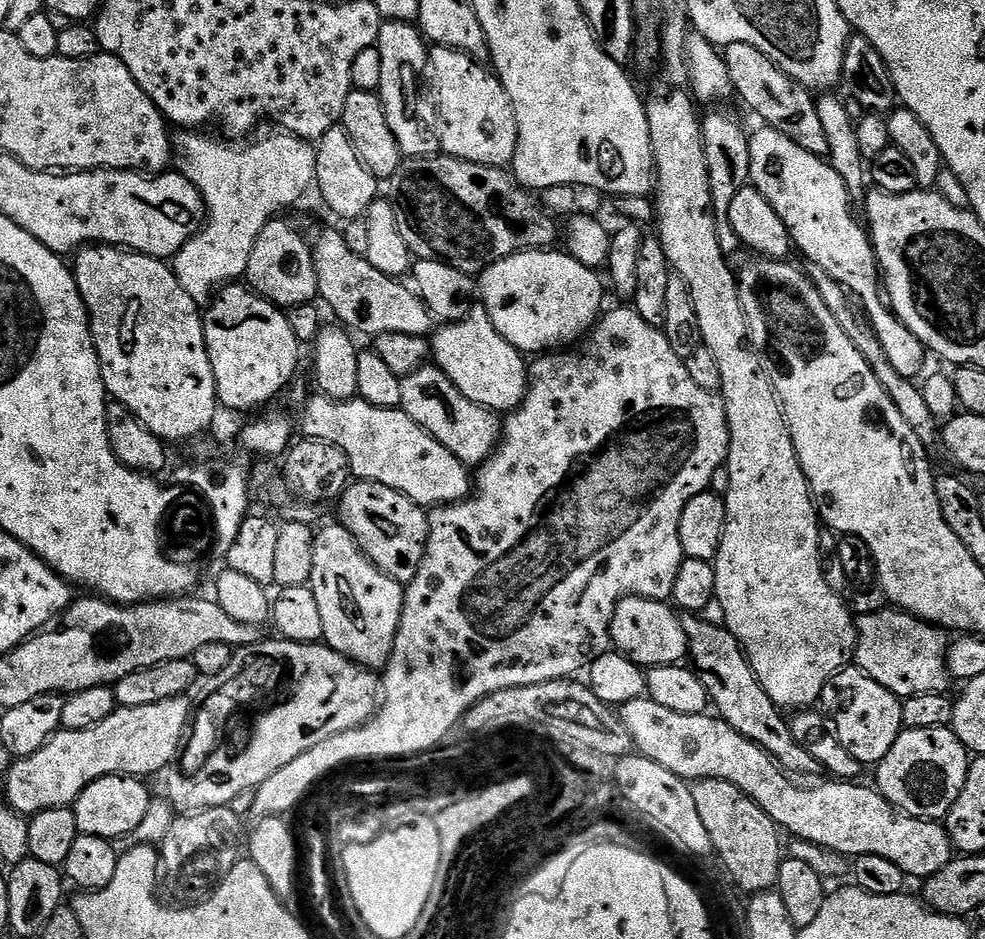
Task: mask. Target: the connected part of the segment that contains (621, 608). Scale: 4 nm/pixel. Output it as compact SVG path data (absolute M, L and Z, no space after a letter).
M641 596L619 600L614 610L610 640L615 651L641 666L680 664L688 656L688 635L682 630L679 615L662 600L647 600Z

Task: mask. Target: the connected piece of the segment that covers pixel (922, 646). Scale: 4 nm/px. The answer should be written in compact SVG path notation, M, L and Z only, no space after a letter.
M881 610L866 614L856 620L854 664L870 678L874 678L874 682L886 686L886 690L901 698L931 692L947 693L950 677L948 644L944 636L945 633L935 624L919 620L908 612Z

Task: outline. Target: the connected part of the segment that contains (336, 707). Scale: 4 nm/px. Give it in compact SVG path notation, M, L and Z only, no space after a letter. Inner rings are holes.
M275 639L235 649L225 668L207 677L205 684L208 685L200 692L200 709L197 712L195 709L186 736L186 752L188 748L193 756L192 764L181 759L180 768L169 767L163 777L168 787L166 799L177 813L229 807L231 799L242 790L256 789L282 766L289 765L320 742L364 725L375 716L380 698L380 682L375 671L355 664L323 642L299 644L293 640ZM236 712L249 716L239 724Z

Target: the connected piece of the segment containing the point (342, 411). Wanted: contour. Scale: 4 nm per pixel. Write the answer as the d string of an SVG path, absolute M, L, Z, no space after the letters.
M313 394L304 404L298 428L312 440L333 444L337 448L333 449L346 461L347 471L352 471L356 480L382 482L382 486L406 494L415 504L459 504L473 491L469 465L454 458L438 438L426 434L426 430L400 408L370 406L370 402L359 398L331 400L328 396Z

